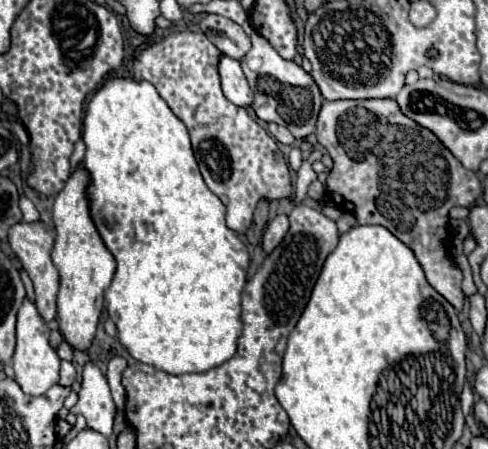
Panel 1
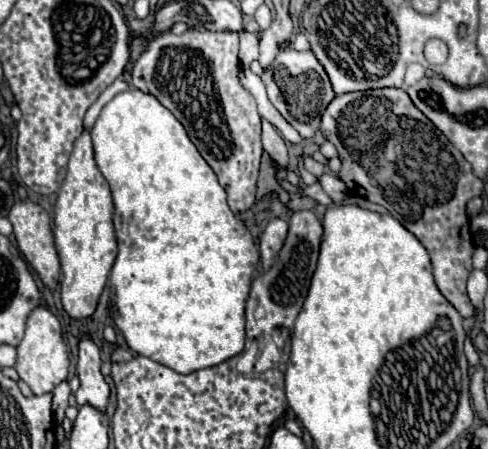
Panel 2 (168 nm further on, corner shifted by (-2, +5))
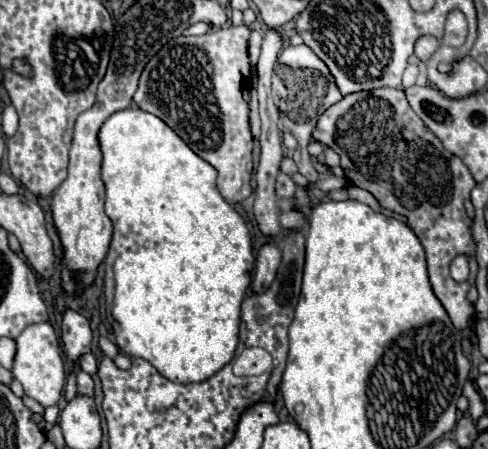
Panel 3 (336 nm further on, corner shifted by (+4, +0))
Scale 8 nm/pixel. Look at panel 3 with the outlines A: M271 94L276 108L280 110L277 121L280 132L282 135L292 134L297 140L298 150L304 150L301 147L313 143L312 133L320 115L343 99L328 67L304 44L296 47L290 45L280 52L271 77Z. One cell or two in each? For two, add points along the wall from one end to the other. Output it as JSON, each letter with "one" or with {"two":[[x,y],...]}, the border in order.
{"A":"one"}

